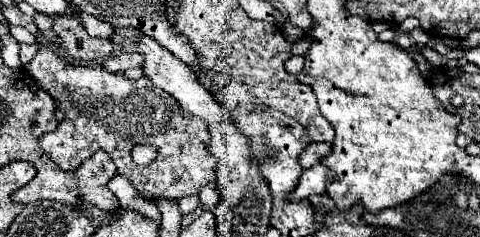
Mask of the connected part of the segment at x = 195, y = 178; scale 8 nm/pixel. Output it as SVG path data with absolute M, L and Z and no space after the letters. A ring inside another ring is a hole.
M42 43L26 71L54 99L56 107L64 111L64 119L56 131L44 133L38 139L60 171L76 169L96 151L106 151L118 175L128 177L140 197L150 201L198 195L204 185L214 181L214 157L206 151L206 139L210 139L206 123L180 115L176 99L154 87L150 79L140 77L134 81L108 73L102 67L76 67ZM138 143L158 149L158 157L146 167L132 161L132 147Z

